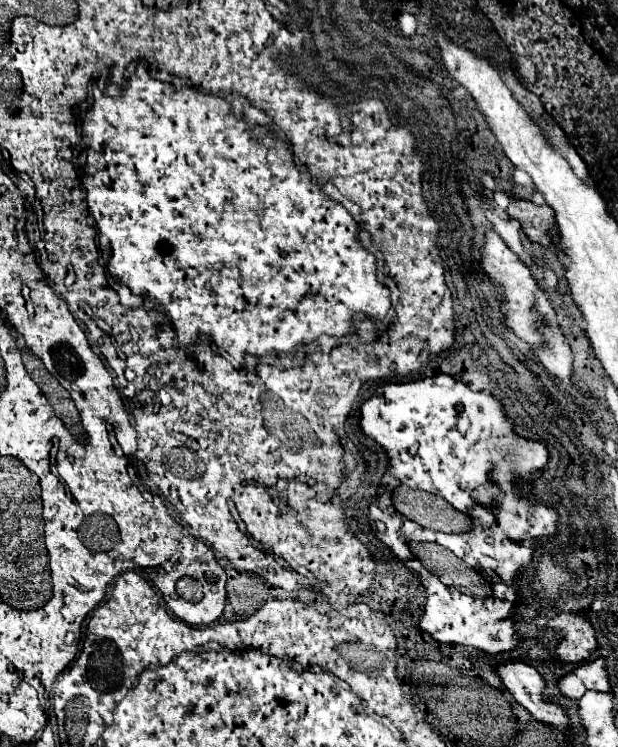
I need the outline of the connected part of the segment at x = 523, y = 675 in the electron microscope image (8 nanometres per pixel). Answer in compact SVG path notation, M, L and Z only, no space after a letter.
M512 659L512 661L500 663L496 667L496 673L498 673L498 679L502 681L502 685L512 693L512 697L522 707L526 707L538 721L550 723L562 731L568 729L568 723L566 723L568 719L566 719L562 707L542 699L542 689L546 683L534 667L530 667L524 661Z

